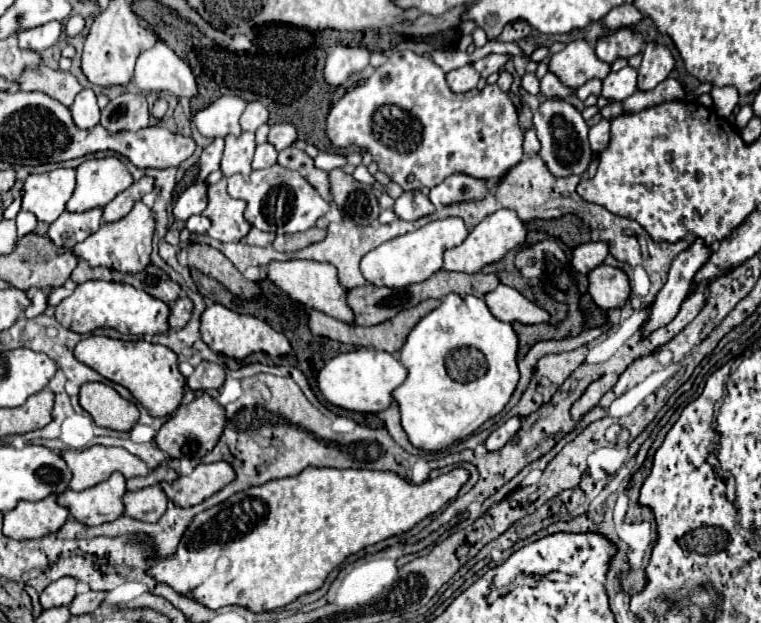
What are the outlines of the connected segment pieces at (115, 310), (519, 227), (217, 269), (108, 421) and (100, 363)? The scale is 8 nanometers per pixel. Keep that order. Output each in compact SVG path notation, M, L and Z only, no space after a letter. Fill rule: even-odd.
M90 280L90 282L78 284L74 294L56 306L54 316L64 328L74 330L78 334L86 334L96 328L114 328L122 334L154 336L170 330L170 324L168 324L170 308L166 302L154 296L148 296L144 290L136 290L130 284L106 282L106 280Z
M504 208L500 212L494 212L492 216L486 216L468 234L468 238L460 246L444 252L444 270L450 270L450 272L468 272L468 274L480 272L486 264L494 264L494 262L502 260L508 250L524 244L524 240L526 240L526 228L524 228L522 220L516 216L516 212Z
M190 244L180 250L178 262L188 268L198 268L200 272L216 278L220 284L224 284L230 292L252 300L252 296L260 296L260 290L254 282L246 280L234 264L216 248L206 244Z
M88 382L80 388L80 406L102 428L128 432L138 420L136 404L124 400L114 388L102 382Z
M88 336L76 344L74 356L110 382L128 388L150 416L168 416L180 406L184 394L184 376L178 372L178 356L166 346L148 344L144 340L124 342L108 336Z

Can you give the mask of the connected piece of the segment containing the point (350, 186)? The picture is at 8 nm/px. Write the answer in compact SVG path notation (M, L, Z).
M342 168L330 172L330 192L344 220L352 220L358 226L368 226L378 220L380 206L372 186L356 182Z

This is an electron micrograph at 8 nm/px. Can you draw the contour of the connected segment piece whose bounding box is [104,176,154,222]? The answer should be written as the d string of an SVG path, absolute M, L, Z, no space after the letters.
M142 176L140 180L136 180L130 188L120 192L112 202L104 206L104 222L116 222L124 218L132 210L134 202L138 202L152 188L154 188L154 180L150 176Z

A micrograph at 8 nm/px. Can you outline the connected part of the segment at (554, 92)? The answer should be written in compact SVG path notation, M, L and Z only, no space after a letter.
M548 72L542 80L540 80L540 90L546 98L568 98L570 94L576 94L576 90L564 86L552 72Z

